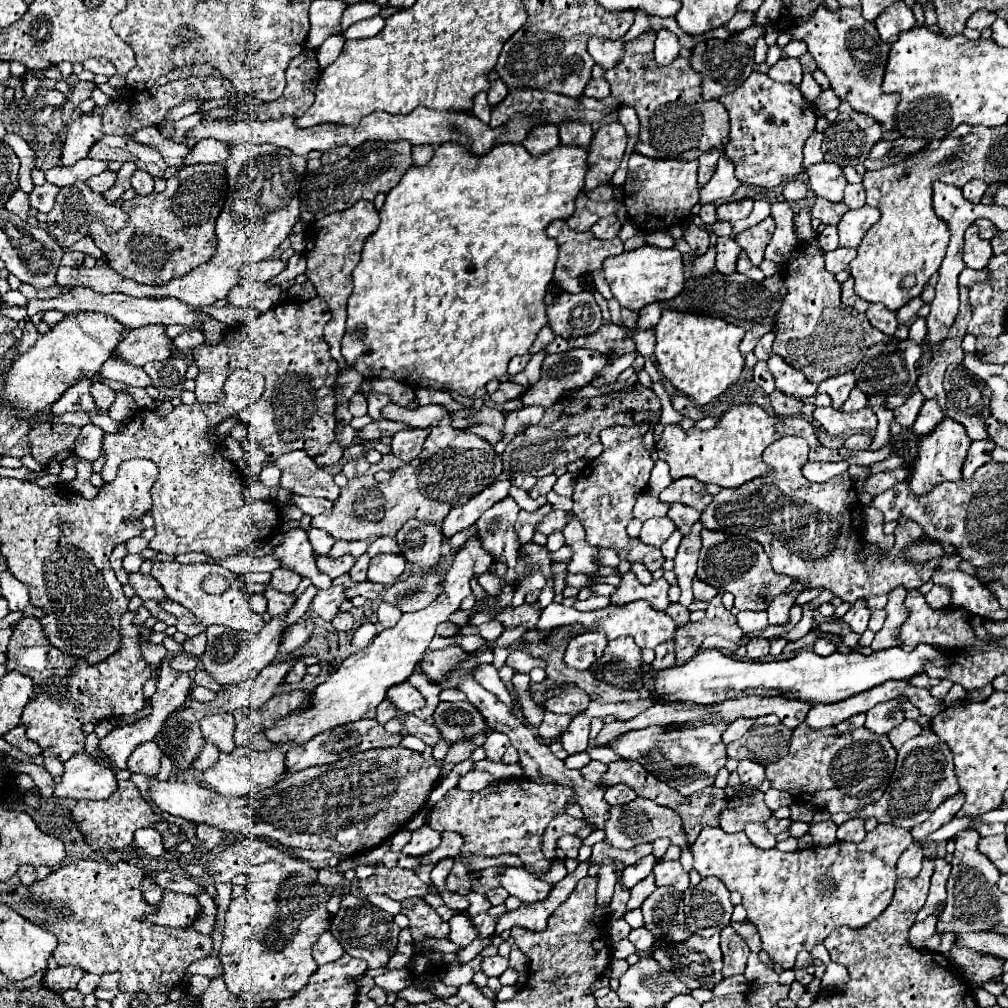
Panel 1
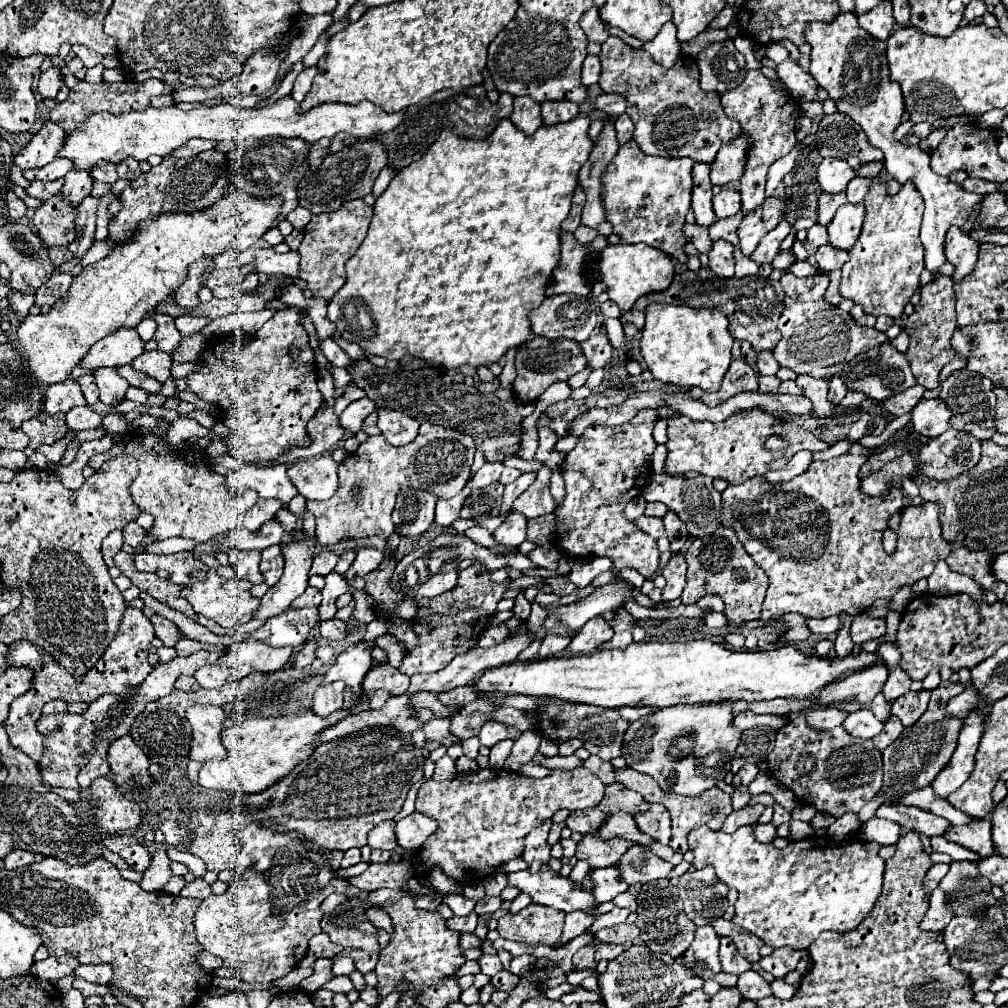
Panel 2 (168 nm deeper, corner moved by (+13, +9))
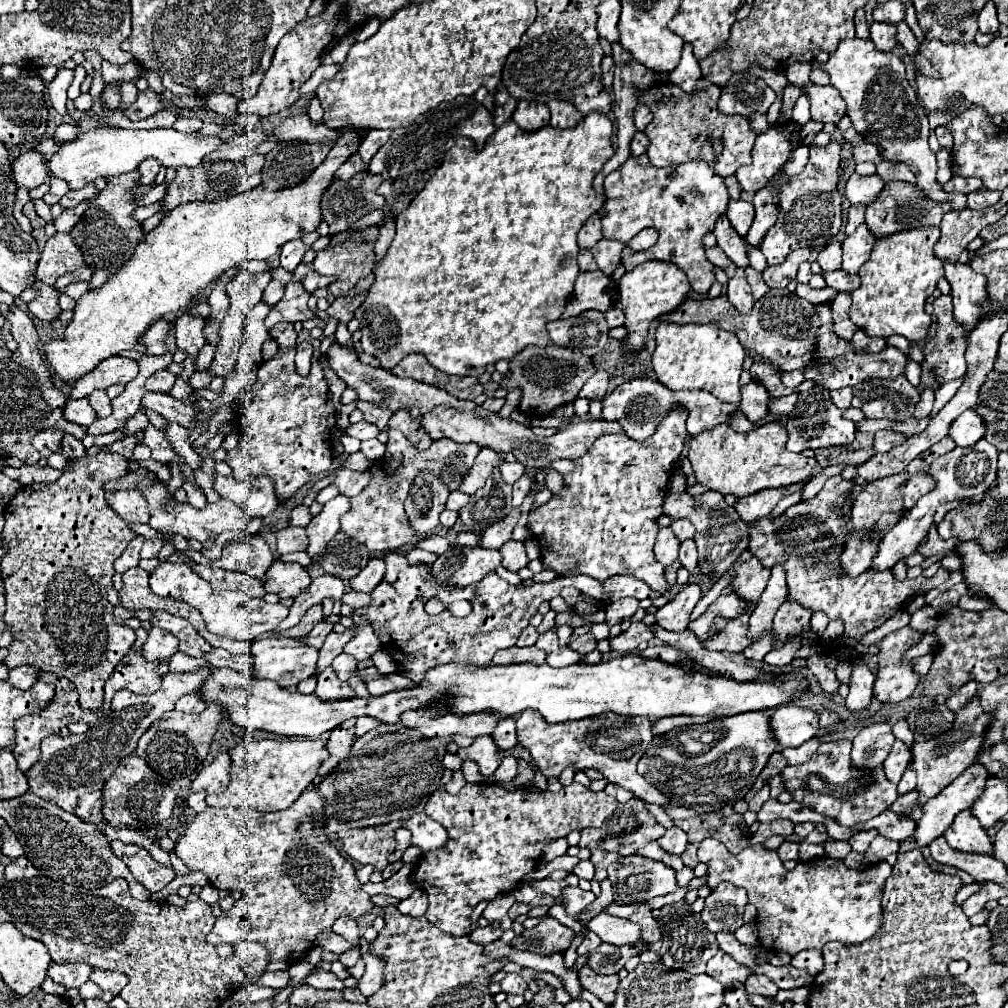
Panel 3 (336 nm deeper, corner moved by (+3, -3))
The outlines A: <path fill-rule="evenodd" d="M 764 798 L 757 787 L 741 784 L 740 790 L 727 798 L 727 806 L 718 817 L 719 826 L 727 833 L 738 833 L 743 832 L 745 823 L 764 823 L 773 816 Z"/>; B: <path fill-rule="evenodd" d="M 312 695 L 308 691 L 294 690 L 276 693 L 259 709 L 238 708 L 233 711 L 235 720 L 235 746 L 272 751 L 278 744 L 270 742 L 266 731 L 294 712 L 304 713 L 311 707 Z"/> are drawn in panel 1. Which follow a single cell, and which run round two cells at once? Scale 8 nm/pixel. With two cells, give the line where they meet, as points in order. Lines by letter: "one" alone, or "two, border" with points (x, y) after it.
A: one
B: one

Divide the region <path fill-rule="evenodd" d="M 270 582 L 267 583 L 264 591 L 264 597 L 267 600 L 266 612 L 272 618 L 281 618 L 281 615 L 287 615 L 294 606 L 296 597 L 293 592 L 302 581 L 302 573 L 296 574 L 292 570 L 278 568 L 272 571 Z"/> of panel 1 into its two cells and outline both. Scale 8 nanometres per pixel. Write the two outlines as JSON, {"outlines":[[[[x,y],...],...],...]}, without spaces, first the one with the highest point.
{"outlines":[[[[284,568],[275,569],[271,574],[269,582],[271,588],[282,593],[293,594],[303,579],[302,573],[296,574],[294,571],[284,570]]],[[[269,582],[265,590],[263,595],[267,600],[266,612],[269,613],[272,618],[281,618],[281,615],[287,615],[298,598],[294,594],[273,590]]]]}

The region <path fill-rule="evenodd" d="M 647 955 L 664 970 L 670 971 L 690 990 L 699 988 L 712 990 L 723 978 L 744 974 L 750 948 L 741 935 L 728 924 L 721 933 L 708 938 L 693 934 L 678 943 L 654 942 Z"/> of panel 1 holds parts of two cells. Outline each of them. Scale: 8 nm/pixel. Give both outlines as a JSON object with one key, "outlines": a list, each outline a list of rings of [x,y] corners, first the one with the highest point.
{"outlines":[[[[727,925],[719,933],[719,944],[723,955],[723,978],[744,974],[747,967],[747,960],[750,955],[750,948],[741,935],[738,935],[731,925]]],[[[693,934],[690,938],[678,943],[654,942],[647,955],[659,963],[664,970],[670,971],[690,990],[699,988],[712,990],[723,979],[721,973],[723,955],[719,944],[719,934],[708,938]]]]}

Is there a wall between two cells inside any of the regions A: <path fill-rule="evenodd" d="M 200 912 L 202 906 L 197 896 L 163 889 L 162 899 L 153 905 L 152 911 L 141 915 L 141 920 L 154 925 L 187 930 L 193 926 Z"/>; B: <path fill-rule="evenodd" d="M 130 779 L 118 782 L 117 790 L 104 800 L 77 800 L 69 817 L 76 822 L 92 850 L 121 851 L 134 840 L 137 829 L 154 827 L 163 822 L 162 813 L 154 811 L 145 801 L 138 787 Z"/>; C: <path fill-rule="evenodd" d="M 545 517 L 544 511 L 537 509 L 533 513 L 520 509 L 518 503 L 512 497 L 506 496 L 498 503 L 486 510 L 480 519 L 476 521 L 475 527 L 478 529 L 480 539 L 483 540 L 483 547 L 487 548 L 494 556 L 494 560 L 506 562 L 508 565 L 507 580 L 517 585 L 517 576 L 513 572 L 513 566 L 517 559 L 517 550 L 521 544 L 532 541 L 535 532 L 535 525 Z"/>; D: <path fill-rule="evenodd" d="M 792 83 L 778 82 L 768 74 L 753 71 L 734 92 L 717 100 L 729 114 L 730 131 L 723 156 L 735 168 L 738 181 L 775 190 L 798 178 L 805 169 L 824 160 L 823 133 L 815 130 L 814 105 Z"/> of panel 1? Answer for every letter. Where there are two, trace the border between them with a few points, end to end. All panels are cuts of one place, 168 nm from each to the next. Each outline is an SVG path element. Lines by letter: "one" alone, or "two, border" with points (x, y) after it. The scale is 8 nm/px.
A: one
B: one
C: two, border (521, 510), (513, 524), (517, 539), (521, 543)
D: two, border (815, 130), (806, 139), (802, 148), (802, 168), (804, 170)

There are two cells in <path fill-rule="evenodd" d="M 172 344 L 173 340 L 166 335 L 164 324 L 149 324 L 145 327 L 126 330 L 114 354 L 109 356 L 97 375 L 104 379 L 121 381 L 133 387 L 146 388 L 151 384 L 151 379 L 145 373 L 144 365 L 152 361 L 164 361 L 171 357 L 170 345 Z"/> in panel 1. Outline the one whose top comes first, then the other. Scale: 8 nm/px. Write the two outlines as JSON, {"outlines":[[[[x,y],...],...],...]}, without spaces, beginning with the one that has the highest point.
{"outlines":[[[[149,324],[126,330],[114,353],[128,363],[144,368],[147,363],[171,357],[172,344],[164,324]]],[[[115,353],[109,356],[97,375],[104,379],[114,379],[138,388],[146,388],[151,384],[151,379],[145,373],[144,368],[124,361]]]]}

